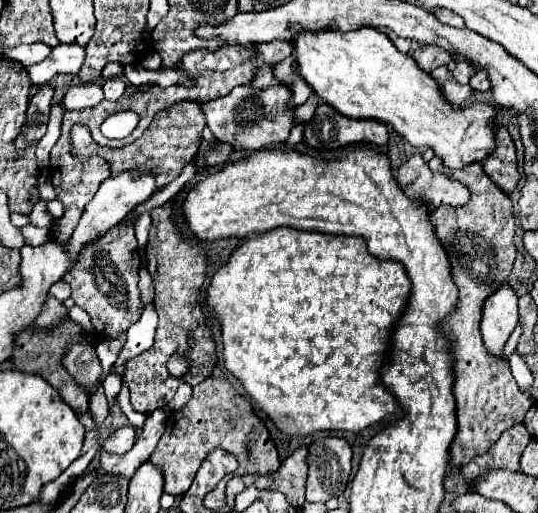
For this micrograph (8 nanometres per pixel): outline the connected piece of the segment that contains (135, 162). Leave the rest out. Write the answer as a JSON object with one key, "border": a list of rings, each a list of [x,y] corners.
{"border":[[[181,101],[173,105],[171,109],[163,111],[161,115],[157,115],[155,123],[135,143],[121,149],[103,147],[101,155],[111,165],[111,175],[121,173],[123,169],[133,169],[133,167],[153,169],[157,175],[157,189],[161,189],[167,183],[171,183],[181,173],[181,169],[197,155],[201,147],[203,129],[205,129],[205,113],[201,105],[197,101]]]}

